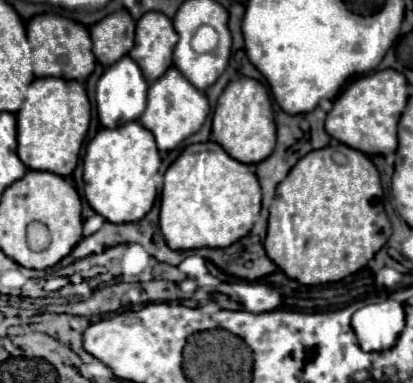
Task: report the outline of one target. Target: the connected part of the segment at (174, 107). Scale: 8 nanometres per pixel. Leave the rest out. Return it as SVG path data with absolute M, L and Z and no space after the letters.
M175 67L167 69L163 77L159 77L155 83L149 85L149 95L147 95L147 109L143 111L139 123L147 127L155 141L159 151L173 151L179 147L181 141L191 137L201 129L209 113L209 103L203 91L195 89Z

